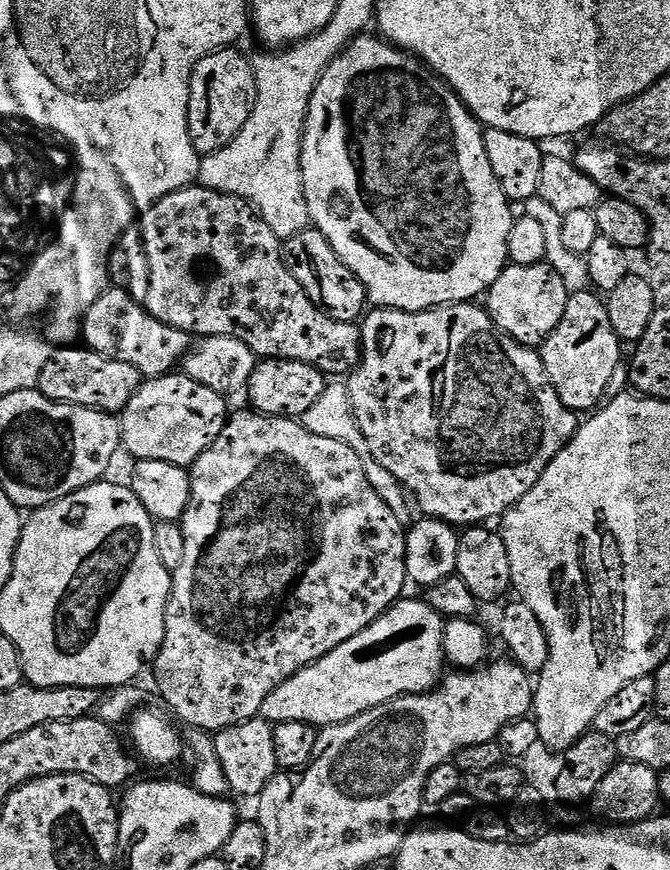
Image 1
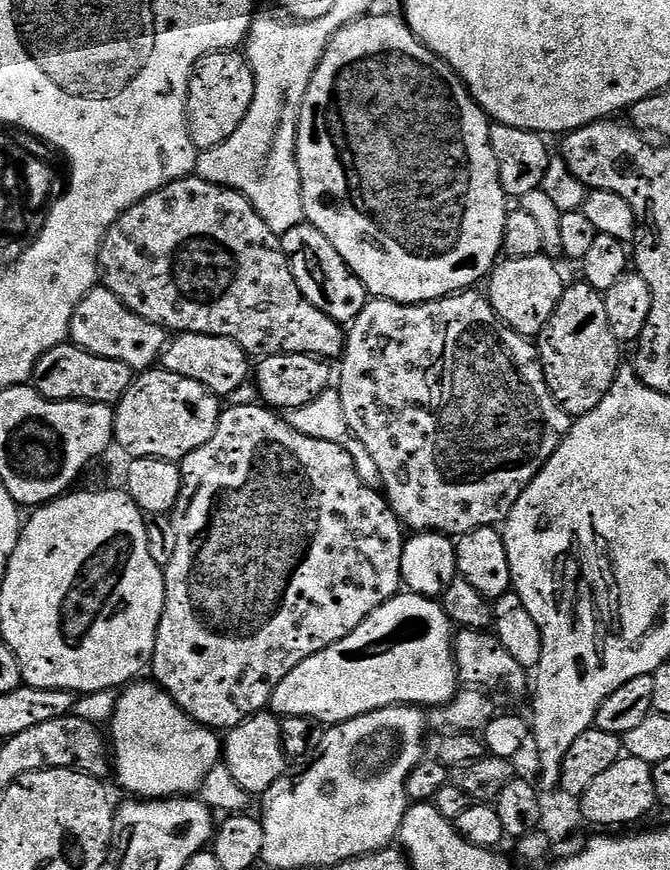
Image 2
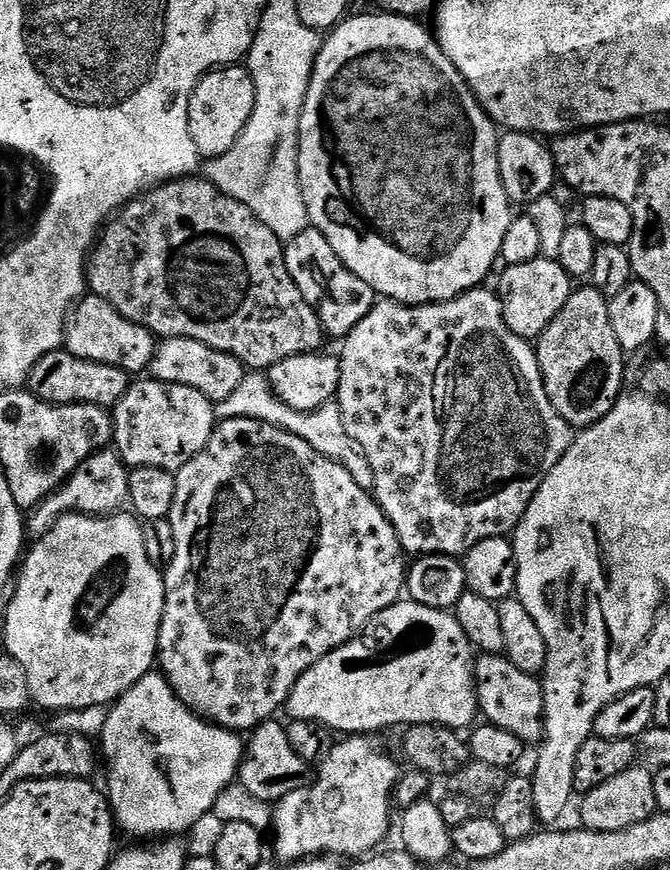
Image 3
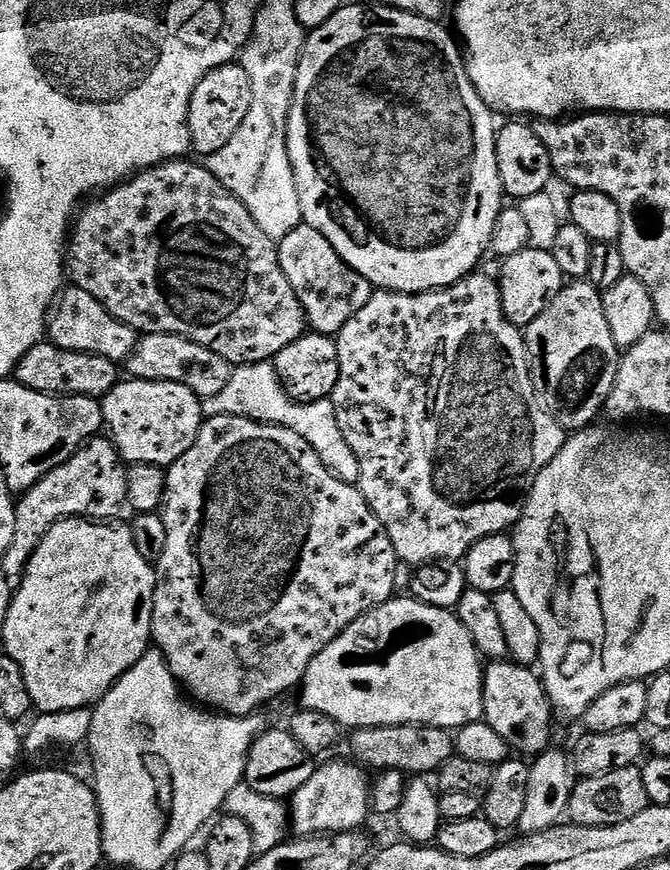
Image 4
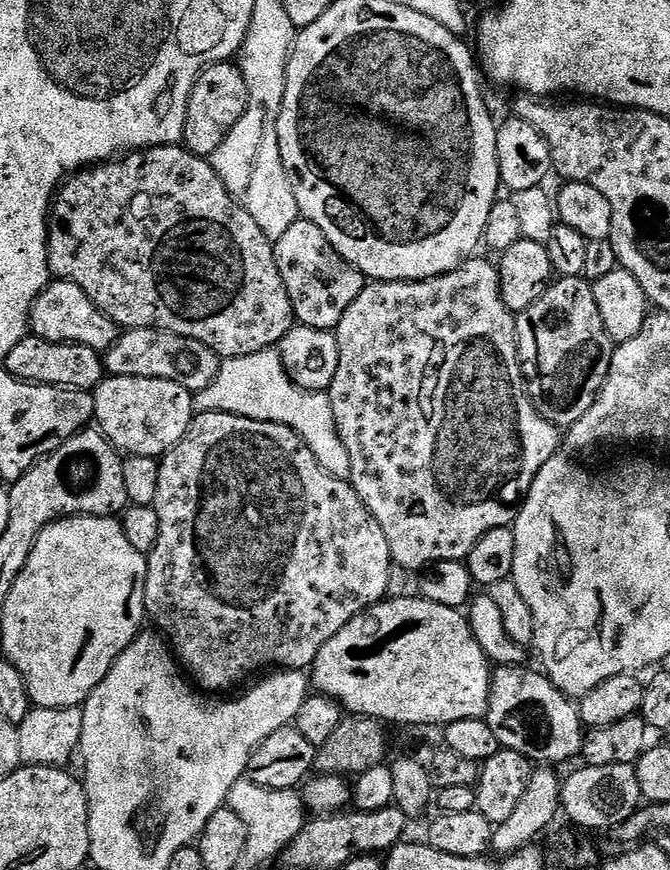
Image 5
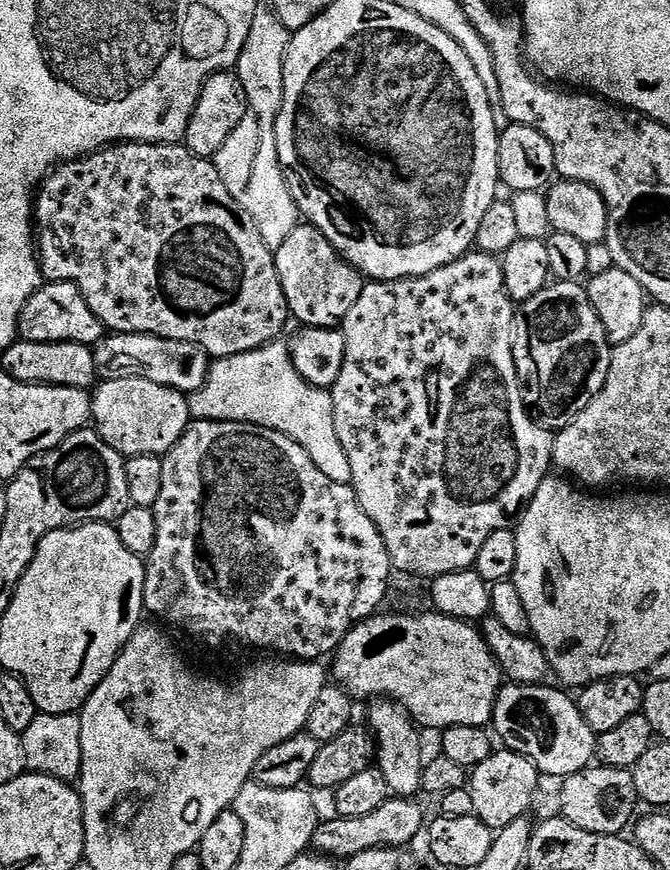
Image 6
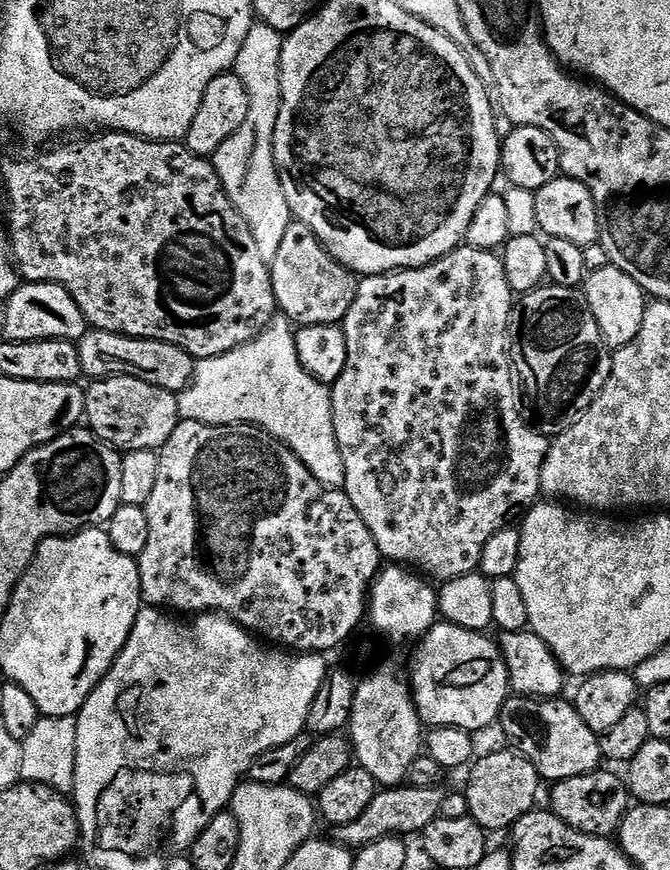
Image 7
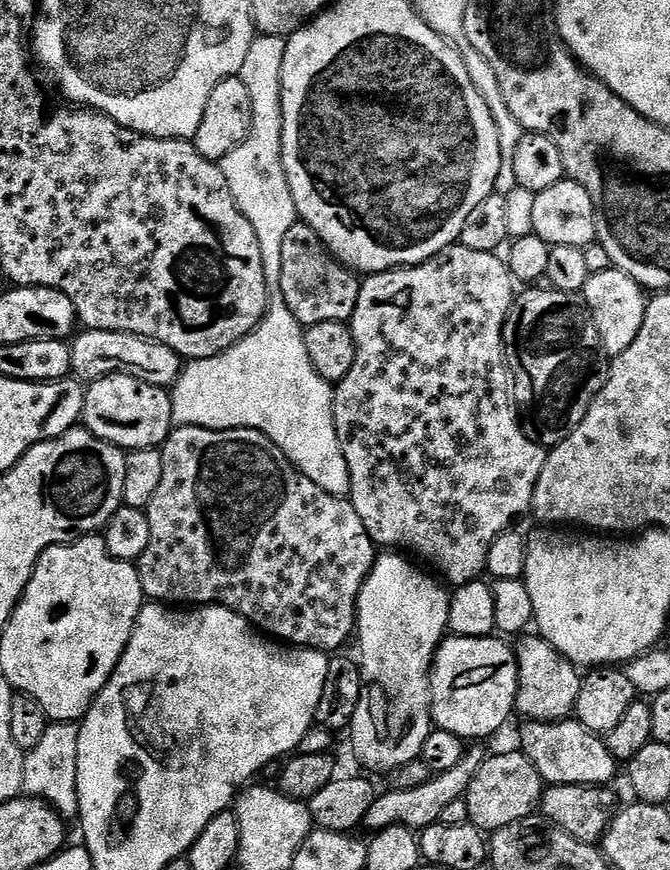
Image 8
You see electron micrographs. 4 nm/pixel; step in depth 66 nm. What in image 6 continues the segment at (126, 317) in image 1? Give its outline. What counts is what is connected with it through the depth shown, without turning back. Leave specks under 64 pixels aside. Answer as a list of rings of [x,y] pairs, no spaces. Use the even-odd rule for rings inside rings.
[[[67,282],[45,283],[26,301],[20,315],[19,339],[30,342],[78,342],[95,346],[105,335],[106,329],[98,314],[86,306],[86,298],[82,298],[76,285]]]

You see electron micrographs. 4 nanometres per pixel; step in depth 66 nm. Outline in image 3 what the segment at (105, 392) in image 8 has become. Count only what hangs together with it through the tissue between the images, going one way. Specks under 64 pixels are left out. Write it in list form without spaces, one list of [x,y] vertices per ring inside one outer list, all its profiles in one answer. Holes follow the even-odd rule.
[[[145,378],[133,383],[114,405],[112,438],[115,451],[129,469],[154,466],[177,473],[210,442],[218,423],[213,401],[190,386]]]

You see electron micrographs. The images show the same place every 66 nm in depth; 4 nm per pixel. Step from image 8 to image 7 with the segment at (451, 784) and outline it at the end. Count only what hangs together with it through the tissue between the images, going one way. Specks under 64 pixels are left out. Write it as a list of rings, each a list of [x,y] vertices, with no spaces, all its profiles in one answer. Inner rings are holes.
[[[397,786],[377,791],[374,802],[370,802],[370,806],[366,806],[366,811],[357,820],[339,825],[335,829],[335,839],[352,850],[359,850],[367,844],[373,844],[387,836],[408,838],[411,832],[423,833],[424,828],[430,826],[430,822],[434,822],[440,815],[440,807],[446,795],[445,789],[440,788],[442,787]]]

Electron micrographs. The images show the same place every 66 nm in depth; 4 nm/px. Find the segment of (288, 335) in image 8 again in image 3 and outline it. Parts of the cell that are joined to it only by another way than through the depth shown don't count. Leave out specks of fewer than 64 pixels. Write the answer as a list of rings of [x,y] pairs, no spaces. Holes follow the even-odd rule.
[[[252,370],[245,374],[238,390],[234,390],[230,398],[215,401],[214,407],[217,421],[244,417],[286,429],[290,434],[310,442],[310,446],[314,446],[314,450],[318,450],[323,456],[339,461],[346,470],[350,470],[350,474],[354,474],[354,482],[358,482],[358,486],[369,490],[374,489],[374,474],[370,470],[370,462],[364,457],[364,451],[354,442],[354,438],[346,434],[339,404],[335,402],[324,404],[313,412],[295,412],[272,393],[270,382],[263,371]]]

